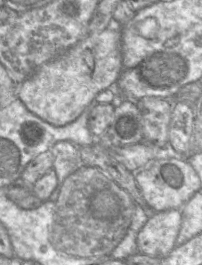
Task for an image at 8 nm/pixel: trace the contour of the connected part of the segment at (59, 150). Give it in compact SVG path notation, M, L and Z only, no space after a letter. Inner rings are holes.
M59 141L50 150L54 157L52 169L57 176L57 187L48 200L56 202L64 180L83 164L79 147L69 141Z

